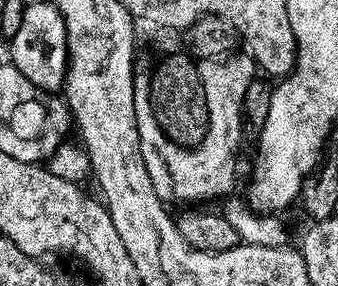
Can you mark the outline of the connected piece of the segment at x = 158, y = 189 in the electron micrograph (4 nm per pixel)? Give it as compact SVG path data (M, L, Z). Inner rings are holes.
M247 53L229 54L227 57L213 57L205 59L199 64L200 80L206 93L206 105L208 106L208 132L204 134L204 140L198 147L182 147L169 140L154 117L153 106L150 103L149 85L151 74L142 69L136 71L134 81L134 107L135 120L138 124L139 149L145 162L146 171L150 176L151 185L158 197L166 205L178 201L198 201L200 199L212 199L214 197L228 197L233 194L232 186L236 183L236 150L242 147L240 133L240 110L242 109L242 97L246 97L246 89L257 78L258 68L252 56Z

